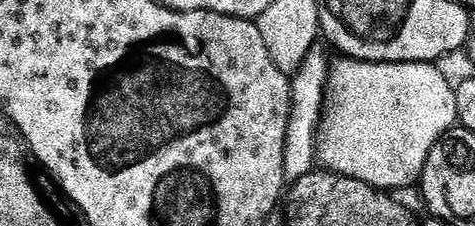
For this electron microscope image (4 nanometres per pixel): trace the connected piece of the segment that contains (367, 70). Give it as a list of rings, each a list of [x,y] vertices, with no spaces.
[[[337,59],[329,66],[329,78],[326,79],[325,100],[322,107],[321,121],[316,134],[316,160],[322,170],[336,173],[339,177],[350,177],[359,179],[376,189],[386,191],[397,191],[393,189],[405,189],[408,185],[418,184],[423,167],[427,163],[427,155],[435,147],[435,143],[440,137],[445,136],[450,129],[458,124],[457,112],[455,111],[455,88],[437,70],[438,66],[433,63],[423,61],[404,61],[403,63],[391,63],[390,61],[354,61],[352,59]]]

